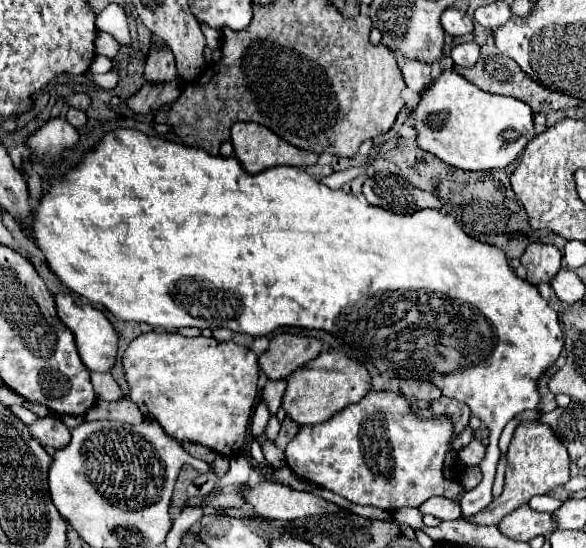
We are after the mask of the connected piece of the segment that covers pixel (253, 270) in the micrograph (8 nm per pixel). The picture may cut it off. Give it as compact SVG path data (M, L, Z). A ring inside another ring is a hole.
M117 128L117 130L111 130L107 132L101 142L97 142L89 152L83 154L81 162L71 168L67 174L63 174L63 178L43 178L45 180L45 194L41 196L41 202L37 206L37 210L31 214L31 220L29 220L29 238L33 240L33 244L41 250L49 270L59 278L59 282L63 286L67 286L71 292L75 292L77 296L93 302L93 304L103 304L113 316L121 318L121 320L133 320L133 322L147 322L151 326L161 326L165 330L173 330L173 328L183 328L183 326L195 326L195 328L209 328L209 330L217 330L217 328L229 328L233 332L241 332L241 334L249 334L253 338L257 336L269 336L273 330L277 330L279 326L303 326L303 328L321 328L321 330L327 330L339 338L343 338L347 344L355 346L357 350L365 352L365 356L369 360L373 360L373 364L379 368L379 372L383 374L389 374L389 376L395 376L395 378L423 378L423 380L429 380L433 382L435 386L441 388L441 392L449 398L455 398L459 402L465 402L471 412L475 412L481 422L491 430L489 434L489 446L487 446L487 454L485 458L481 460L481 472L483 472L483 482L465 492L463 500L461 500L461 512L463 516L473 516L477 514L479 510L483 510L485 506L489 506L489 502L493 502L493 496L491 496L491 488L493 488L493 480L495 480L495 466L499 462L499 448L497 448L497 440L499 440L499 434L501 430L505 428L505 424L509 420L513 420L519 412L523 410L529 410L529 408L535 408L537 402L539 402L539 392L537 392L537 378L549 368L551 362L555 362L563 350L563 330L559 326L559 316L557 312L547 304L547 300L541 298L541 294L537 292L537 288L533 284L529 284L527 280L521 280L507 264L507 258L505 254L497 248L497 246L489 246L489 244L483 244L483 242L477 242L473 238L469 238L457 224L455 224L455 218L449 216L449 214L441 214L439 210L421 210L421 212L415 212L415 214L393 214L393 212L387 212L383 208L377 208L377 206L371 206L368 204L367 200L363 194L348 194L343 192L343 190L331 190L327 188L325 184L317 182L315 178L311 178L307 172L299 172L297 168L293 166L273 166L273 168L267 168L259 174L249 174L243 170L241 162L237 158L225 158L225 156L211 156L209 152L205 152L203 148L191 148L191 146L183 146L183 144L177 144L177 142L171 142L171 140L165 140L164 137L159 136L147 136L139 130L131 130L131 128Z

